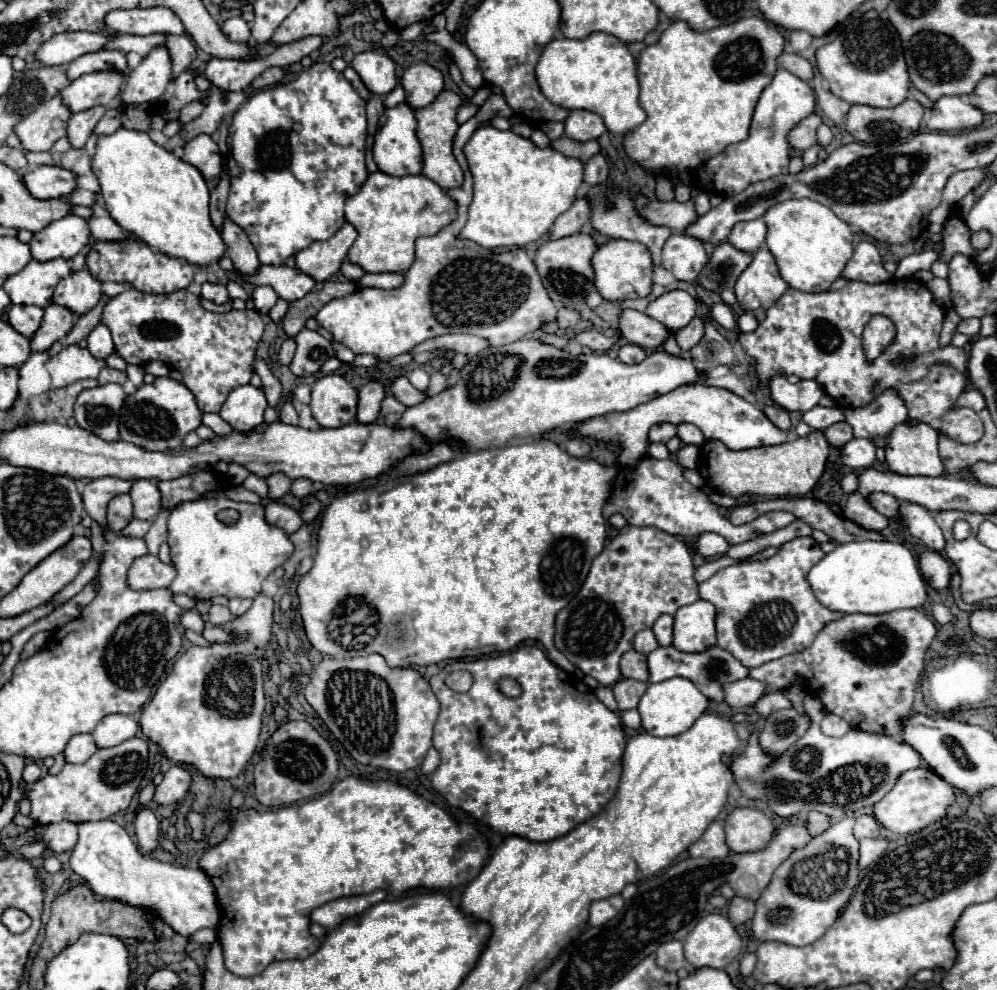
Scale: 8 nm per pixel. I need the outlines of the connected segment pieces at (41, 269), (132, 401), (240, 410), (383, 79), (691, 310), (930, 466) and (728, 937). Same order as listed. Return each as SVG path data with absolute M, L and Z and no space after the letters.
M32 259L22 271L6 279L4 291L16 305L36 305L46 307L52 303L54 287L66 275L70 275L66 259L36 261Z
M156 377L152 385L142 385L142 387L138 387L136 393L126 397L126 401L122 405L122 415L120 415L120 439L128 441L132 445L138 445L144 451L168 453L168 451L178 451L182 447L184 437L190 431L196 431L200 425L202 425L202 411L198 407L194 393L182 381L176 381L172 377Z
M242 385L230 391L222 405L220 417L228 421L236 431L250 431L264 421L264 409L268 407L264 391L254 385Z
M364 51L356 55L350 65L356 69L364 85L370 89L370 93L388 95L398 83L394 61L388 55Z
M680 289L668 291L668 293L660 295L658 299L650 301L646 315L660 321L666 327L670 327L672 331L678 331L694 319L696 299Z
M922 421L900 423L890 433L886 463L898 475L942 475L944 465L938 455L938 433Z
M722 913L704 915L684 939L686 959L698 967L724 969L742 953L742 937Z

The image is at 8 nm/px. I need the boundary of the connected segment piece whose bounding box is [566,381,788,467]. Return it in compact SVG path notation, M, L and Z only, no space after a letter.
M688 383L682 387L676 387L674 391L666 395L658 395L658 399L652 399L648 403L642 403L634 407L634 411L624 411L624 413L610 413L610 415L600 415L582 421L578 427L568 429L566 435L582 435L590 437L594 441L608 441L620 445L622 453L618 457L618 463L622 467L636 467L648 453L648 429L656 423L692 423L696 425L702 433L704 439L718 439L722 441L728 449L752 449L752 447L762 447L762 445L780 445L788 441L786 431L778 429L760 409L756 409L752 403L744 401L740 395L722 389L722 387L710 387L706 383Z

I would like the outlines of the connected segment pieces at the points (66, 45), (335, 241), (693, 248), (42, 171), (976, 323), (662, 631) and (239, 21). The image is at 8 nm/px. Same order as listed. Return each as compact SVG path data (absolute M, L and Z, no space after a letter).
M66 33L66 35L54 35L54 39L46 41L38 51L38 61L44 65L60 65L70 63L80 55L94 53L106 47L106 43L112 39L112 35L106 33Z
M344 223L344 227L326 241L314 241L310 247L302 249L296 255L296 267L310 275L314 281L324 283L328 277L338 273L342 261L348 255L348 249L356 241L358 231L352 223Z
M678 233L666 241L662 251L662 267L668 269L680 281L694 281L702 267L708 263L708 255L704 251L702 241Z
M42 165L24 177L24 185L36 199L56 199L60 195L70 195L76 187L76 175L70 169L56 165Z
M964 319L964 321L960 321L960 325L956 327L956 333L976 335L978 329L980 329L980 319Z
M660 615L656 619L656 623L652 625L652 631L654 631L654 635L662 647L672 645L672 623L674 623L672 615Z
M234 15L230 19L226 19L222 23L222 33L234 41L234 43L246 43L250 39L250 29L248 29L248 23L240 17L240 15Z

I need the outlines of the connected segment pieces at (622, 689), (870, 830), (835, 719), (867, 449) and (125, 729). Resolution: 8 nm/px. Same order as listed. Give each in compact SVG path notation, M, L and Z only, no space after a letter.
M620 679L620 681L612 687L614 697L616 697L616 701L618 701L618 709L620 709L620 711L636 709L640 697L642 697L644 691L646 691L646 687L648 687L646 683L636 681L636 679Z
M864 815L864 817L858 817L856 825L854 825L854 835L858 835L858 839L864 839L864 837L876 837L878 835L878 823L872 815Z
M826 713L824 719L822 719L822 723L820 723L820 729L822 729L824 735L842 737L842 735L846 735L852 727L850 727L850 723L846 723L842 717L832 715L832 713Z
M852 439L842 447L842 463L850 469L868 469L876 461L876 447L870 439Z
M106 715L92 737L98 747L116 747L128 739L132 739L138 731L138 721L130 715Z

